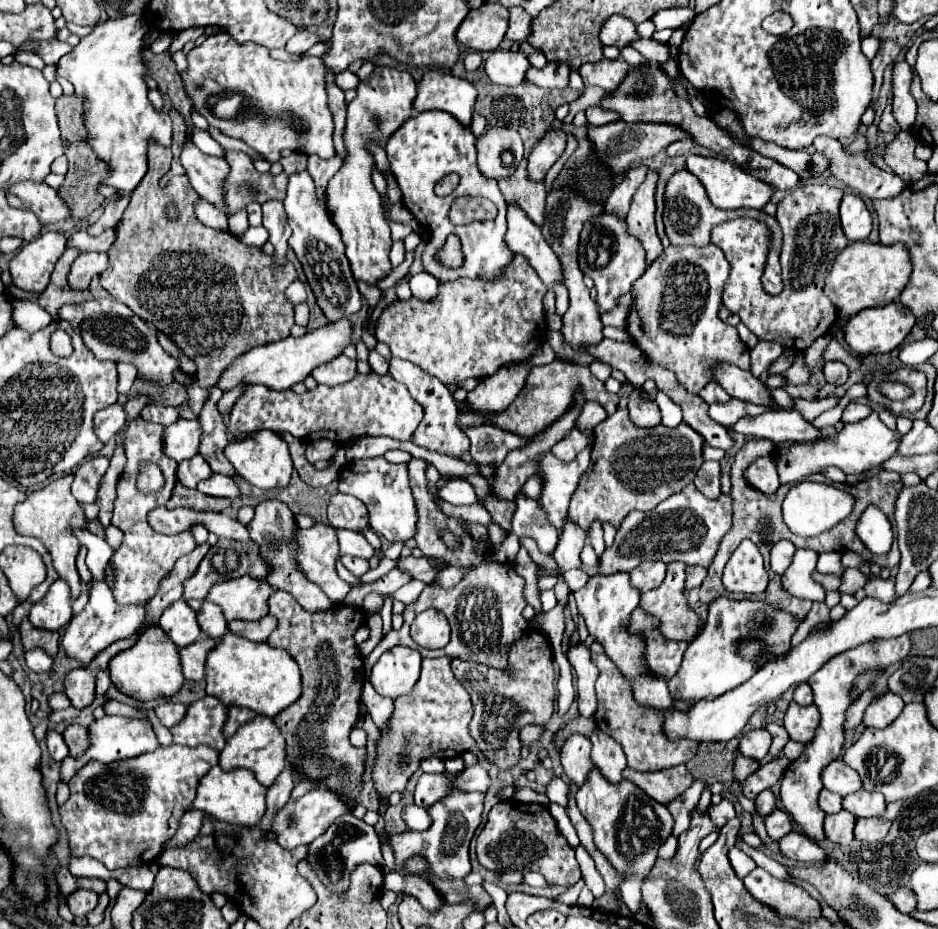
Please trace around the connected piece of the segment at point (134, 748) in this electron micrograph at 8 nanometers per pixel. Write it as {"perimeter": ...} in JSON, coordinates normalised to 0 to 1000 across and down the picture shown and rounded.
{"perimeter":[[[109,772],[96,778],[94,783],[94,806],[85,815],[70,815],[64,826],[64,836],[66,841],[75,841],[83,828],[87,828],[94,819],[107,819],[107,821],[122,821],[122,819],[132,819],[132,817],[143,817],[151,811],[166,808],[171,804],[166,789],[156,776],[147,774],[134,774],[134,772]]]}

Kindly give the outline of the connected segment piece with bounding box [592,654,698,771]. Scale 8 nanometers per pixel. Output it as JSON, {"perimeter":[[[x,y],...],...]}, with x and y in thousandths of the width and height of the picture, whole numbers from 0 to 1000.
{"perimeter":[[[633,704],[631,712],[640,722],[638,733],[635,733],[635,748],[638,748],[638,763],[633,767],[635,783],[640,787],[646,787],[657,800],[663,802],[672,828],[704,830],[710,826],[731,821],[742,811],[742,804],[744,804],[742,798],[723,798],[721,800],[721,798],[710,795],[710,791],[706,787],[706,770],[699,765],[691,765],[676,755],[672,735],[665,733],[659,718],[646,707],[646,704]]]}

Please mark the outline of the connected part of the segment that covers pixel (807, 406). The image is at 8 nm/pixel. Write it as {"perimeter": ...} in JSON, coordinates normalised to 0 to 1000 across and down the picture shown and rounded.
{"perimeter":[[[881,427],[881,429],[872,429],[872,432],[851,432],[851,429],[849,429],[846,436],[849,436],[849,442],[857,447],[857,451],[866,453],[866,451],[872,449],[874,445],[891,438],[893,432],[896,432],[896,427]]]}

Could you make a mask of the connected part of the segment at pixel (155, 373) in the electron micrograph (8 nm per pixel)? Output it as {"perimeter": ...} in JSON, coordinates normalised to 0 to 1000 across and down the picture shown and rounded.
{"perimeter":[[[117,320],[94,322],[92,326],[83,326],[83,328],[68,328],[62,335],[62,341],[72,346],[79,352],[79,356],[85,358],[87,367],[92,367],[92,374],[100,380],[102,386],[139,391],[147,397],[149,408],[166,412],[173,419],[186,410],[186,399],[192,397],[190,389],[171,374],[164,354],[154,343],[149,343],[143,335],[139,335],[139,330]]]}

